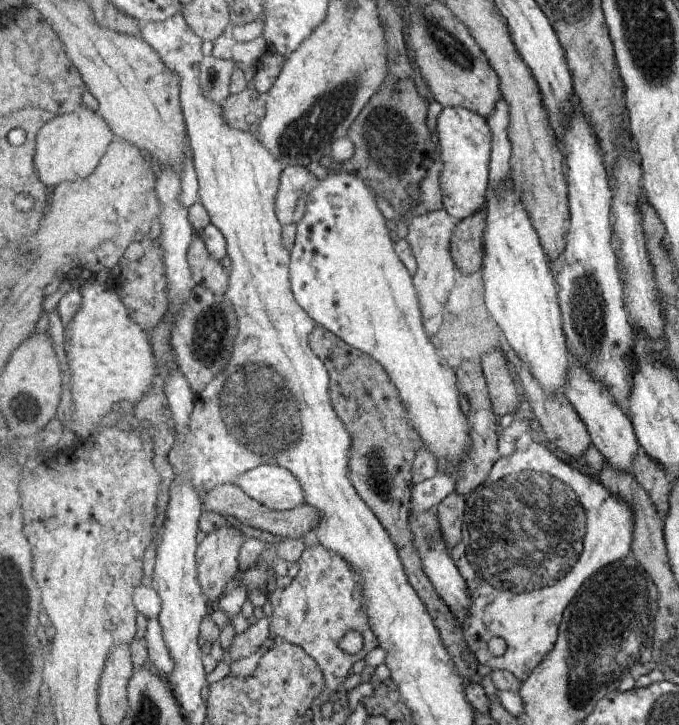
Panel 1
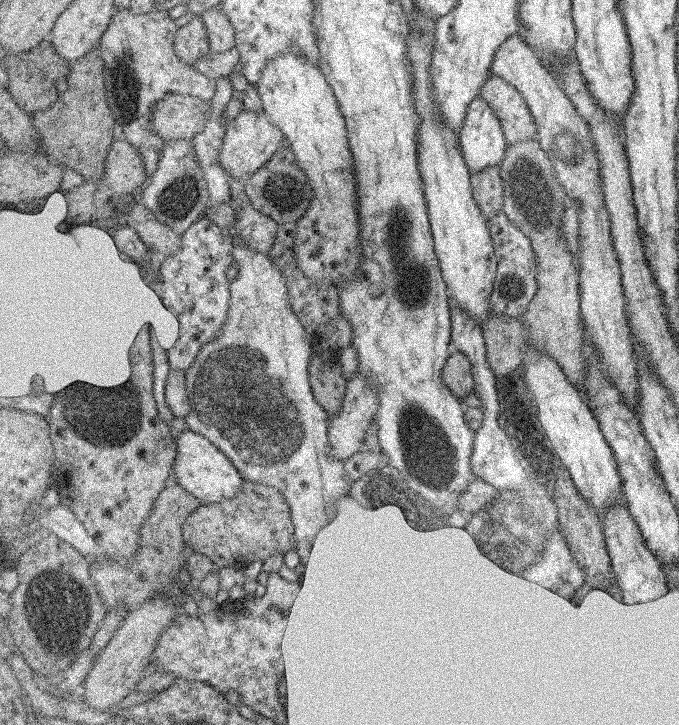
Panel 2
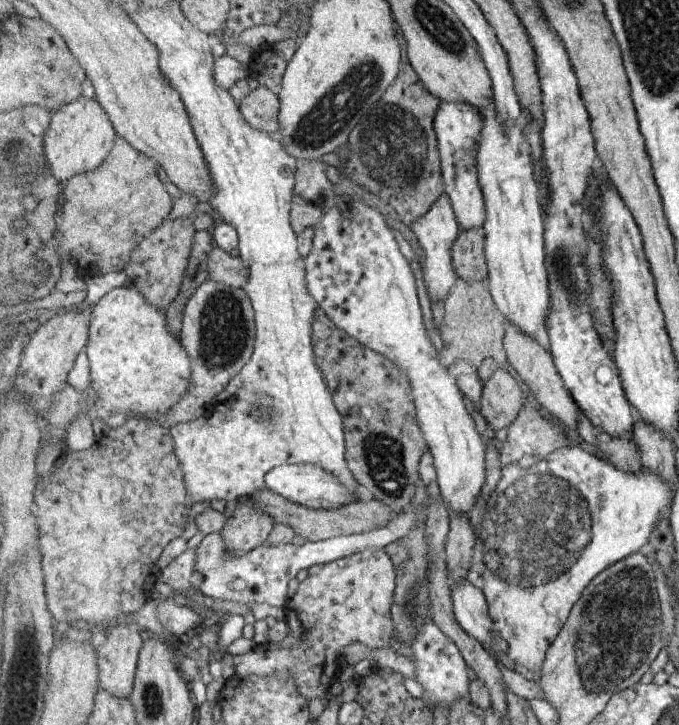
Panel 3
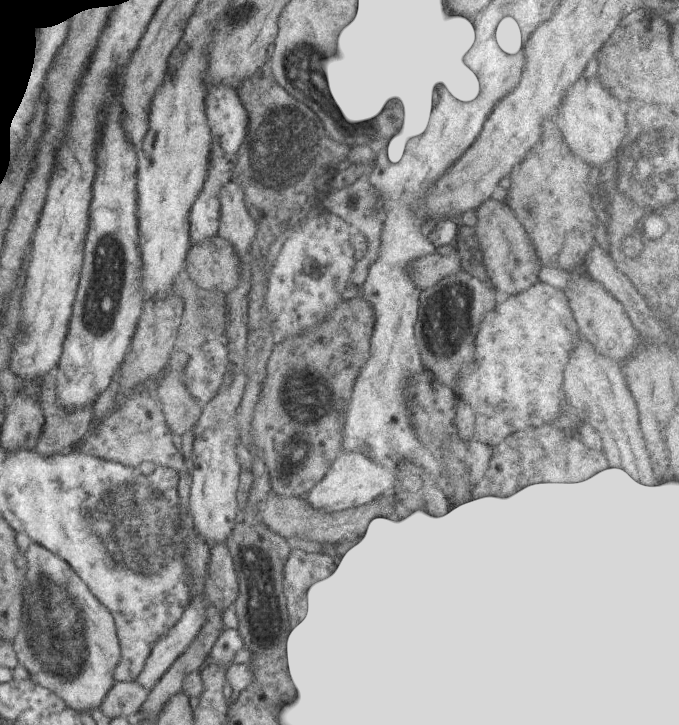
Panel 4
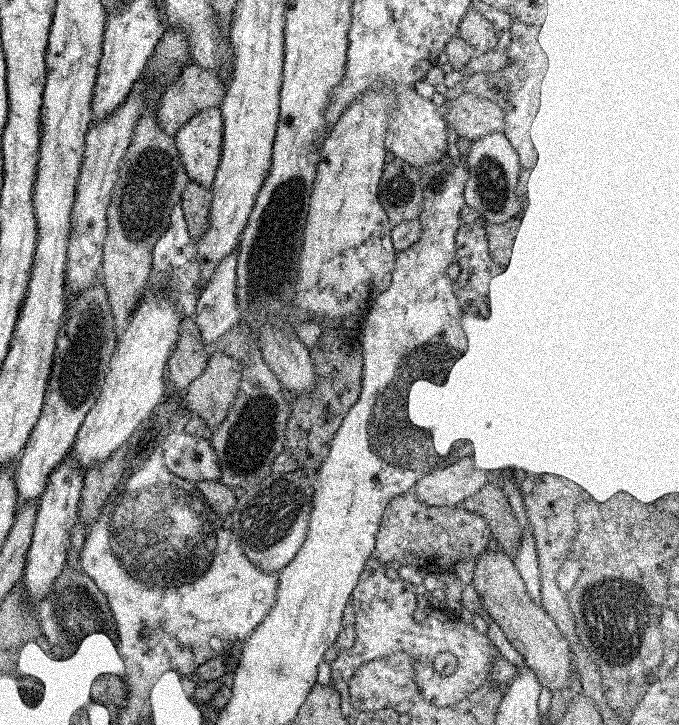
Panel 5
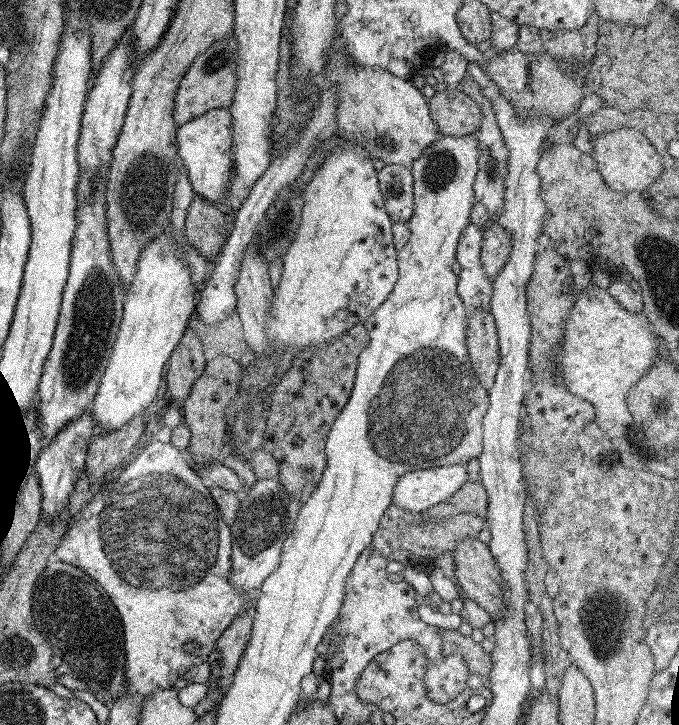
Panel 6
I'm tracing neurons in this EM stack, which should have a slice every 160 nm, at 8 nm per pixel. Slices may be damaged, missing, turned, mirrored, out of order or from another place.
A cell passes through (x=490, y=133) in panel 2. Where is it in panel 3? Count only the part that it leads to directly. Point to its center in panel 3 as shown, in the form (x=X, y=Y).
(x=458, y=126)

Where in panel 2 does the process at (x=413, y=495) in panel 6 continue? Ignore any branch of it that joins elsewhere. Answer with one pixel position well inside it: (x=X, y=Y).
(x=202, y=468)

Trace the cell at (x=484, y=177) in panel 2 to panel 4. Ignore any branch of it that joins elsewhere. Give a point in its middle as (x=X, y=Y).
(x=211, y=264)

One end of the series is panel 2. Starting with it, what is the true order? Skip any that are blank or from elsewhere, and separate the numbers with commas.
2, 5, 6, 1, 3, 4

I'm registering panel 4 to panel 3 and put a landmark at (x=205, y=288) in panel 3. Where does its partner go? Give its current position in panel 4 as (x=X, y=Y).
(x=473, y=288)

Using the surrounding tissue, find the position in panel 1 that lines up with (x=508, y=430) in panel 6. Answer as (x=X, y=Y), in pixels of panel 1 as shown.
(x=170, y=430)

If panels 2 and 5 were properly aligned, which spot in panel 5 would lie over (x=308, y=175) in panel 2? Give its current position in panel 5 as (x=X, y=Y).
(x=370, y=175)

